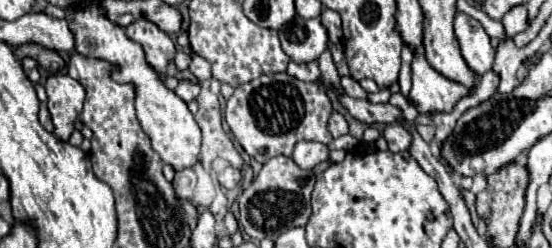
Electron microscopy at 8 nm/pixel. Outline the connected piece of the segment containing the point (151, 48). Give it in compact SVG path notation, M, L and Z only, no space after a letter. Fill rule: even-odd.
M140 18L128 26L128 38L136 40L144 48L146 62L164 78L166 66L176 54L172 38L146 18Z

